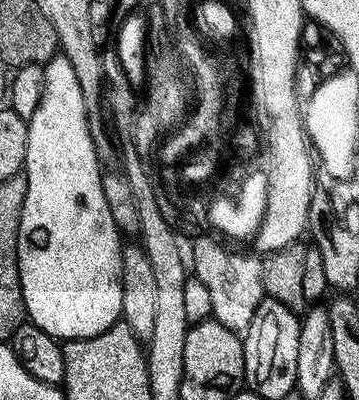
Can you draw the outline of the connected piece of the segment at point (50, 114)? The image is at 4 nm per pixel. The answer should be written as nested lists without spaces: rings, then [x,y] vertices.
[[[62,56],[50,59],[44,66],[44,87],[40,93],[40,103],[34,116],[28,119],[28,147],[23,173],[28,179],[28,191],[20,213],[18,264],[20,265],[20,283],[24,293],[24,308],[27,317],[38,328],[42,328],[42,332],[46,332],[51,338],[57,340],[98,336],[102,332],[106,332],[106,328],[121,321],[122,318],[122,280],[120,279],[122,235],[110,216],[110,208],[106,204],[106,196],[102,192],[102,180],[100,179],[102,167],[96,159],[94,144],[91,142],[90,132],[87,130],[86,109],[82,104],[82,79],[74,76],[74,68],[70,64],[70,60],[66,60]]]

